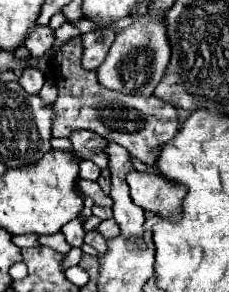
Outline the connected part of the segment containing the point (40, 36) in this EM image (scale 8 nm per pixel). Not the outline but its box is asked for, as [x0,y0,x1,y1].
[24,26,55,57]

